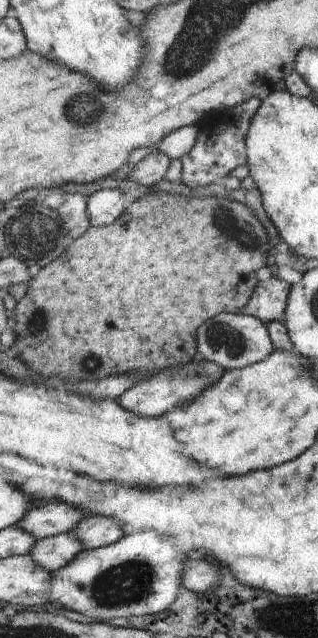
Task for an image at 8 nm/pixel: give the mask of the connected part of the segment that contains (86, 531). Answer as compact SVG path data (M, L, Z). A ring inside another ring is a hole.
M87 516L73 531L87 550L110 546L125 535L118 520L107 516Z

